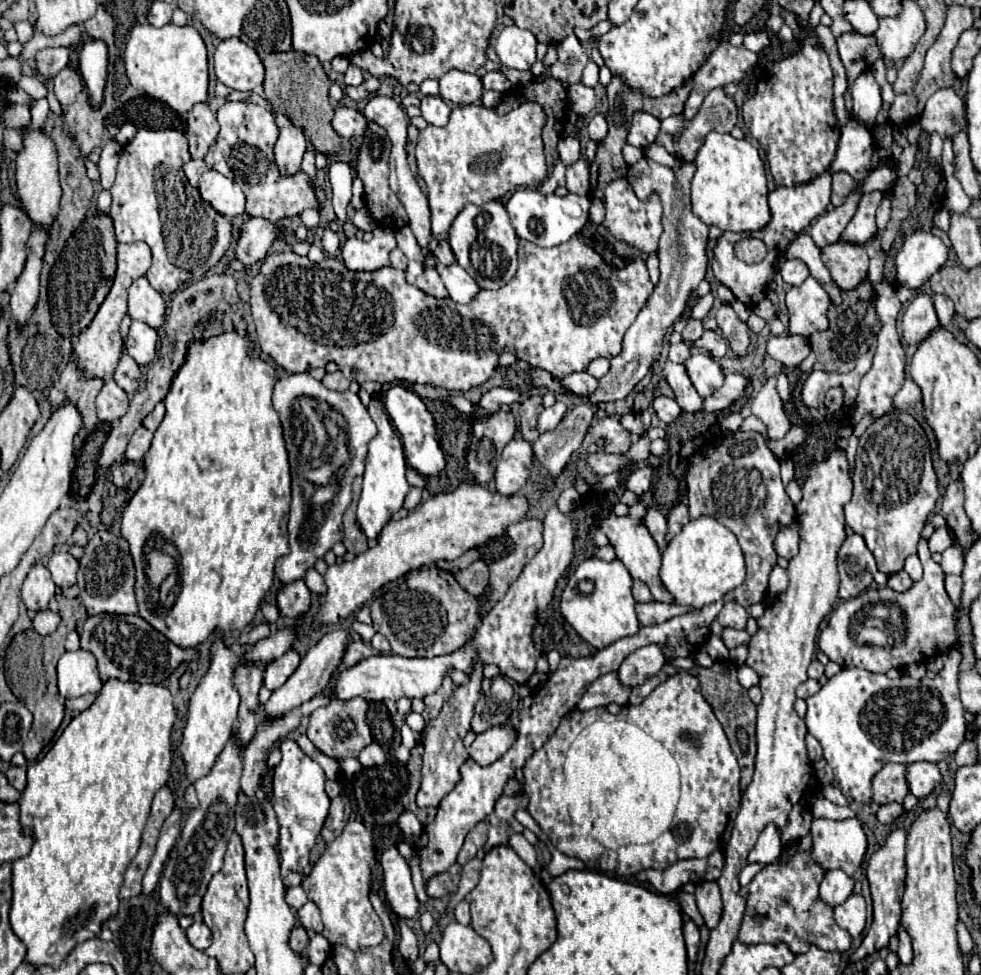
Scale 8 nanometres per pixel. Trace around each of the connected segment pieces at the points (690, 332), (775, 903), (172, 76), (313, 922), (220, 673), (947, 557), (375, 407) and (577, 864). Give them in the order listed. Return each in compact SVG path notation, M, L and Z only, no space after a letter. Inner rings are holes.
M689 320L681 334L683 334L683 340L697 340L703 334L703 324L699 320Z
M795 852L785 864L767 864L767 868L755 874L749 886L741 890L741 894L747 898L747 912L737 940L743 944L785 942L795 954L807 952L811 944L831 952L849 950L849 932L837 926L833 920L833 908L819 898L819 884L823 876L825 872L811 862L809 852ZM753 912L759 914L759 920L753 918Z
M137 24L129 32L125 68L127 78L135 88L163 100L179 114L189 112L199 102L207 102L207 48L201 34L193 26L165 24L155 28L151 24Z
M307 902L303 908L299 908L297 916L301 920L301 926L305 926L309 932L321 932L323 930L321 914L319 914L319 908L315 902Z
M215 638L211 644L211 654L209 654L209 668L207 672L201 676L195 692L191 694L189 700L189 716L187 716L187 724L183 730L183 742L181 742L181 754L183 760L187 764L187 776L189 776L189 786L185 790L185 800L189 804L191 810L195 810L199 806L197 798L193 798L195 788L193 782L201 776L205 776L213 764L217 754L223 750L225 742L231 736L231 730L235 726L237 720L237 708L239 708L239 692L235 688L233 682L233 674L235 674L235 664L239 662L239 658L233 654L233 650L229 646L225 646L225 642L221 638Z
M957 540L943 552L941 568L943 568L945 574L961 572L963 570L963 548L961 548L961 544Z
M373 398L367 408L369 408L373 422L379 428L379 434L369 444L369 458L367 458L367 466L365 466L365 474L363 474L363 492L361 492L357 506L357 522L369 538L377 538L381 528L387 524L387 520L391 520L391 516L403 506L403 500L409 492L409 484L405 478L407 462L405 462L405 454L403 454L403 442L401 442L397 430L393 430L393 426L391 426L383 400Z
M551 850L551 854L553 854L553 860L551 860L551 864L547 866L547 870L549 870L549 874L551 876L559 876L559 874L563 874L563 872L567 872L567 870L583 870L585 868L585 864L579 860L579 858L571 858L571 856L565 856L565 854L561 854L559 850Z

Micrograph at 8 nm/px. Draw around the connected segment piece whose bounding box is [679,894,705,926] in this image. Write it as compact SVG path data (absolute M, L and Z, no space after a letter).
M679 894L679 904L681 904L683 912L685 912L697 926L703 926L703 924L705 924L705 922L703 922L703 916L699 914L699 910L697 910L697 906L695 906L693 894Z

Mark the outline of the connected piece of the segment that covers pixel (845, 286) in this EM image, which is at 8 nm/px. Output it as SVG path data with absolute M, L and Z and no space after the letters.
M835 242L821 250L825 266L831 270L833 282L841 290L853 290L861 280L867 278L869 256L863 246L849 242Z

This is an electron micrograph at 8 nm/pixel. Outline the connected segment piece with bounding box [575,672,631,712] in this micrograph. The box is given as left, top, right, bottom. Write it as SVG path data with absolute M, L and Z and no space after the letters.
M609 672L609 674L603 674L599 680L595 680L587 688L583 698L575 706L575 712L607 706L611 702L615 702L619 706L627 706L627 696L629 694L631 694L631 690L617 680L617 672Z

